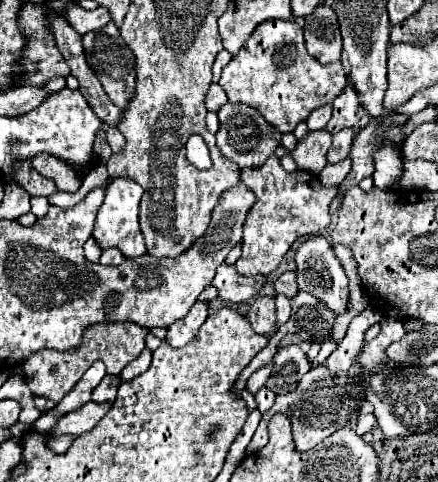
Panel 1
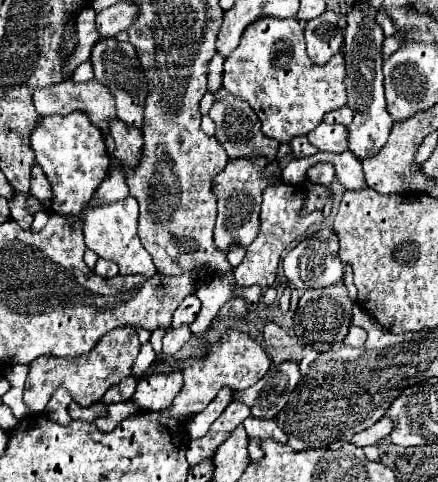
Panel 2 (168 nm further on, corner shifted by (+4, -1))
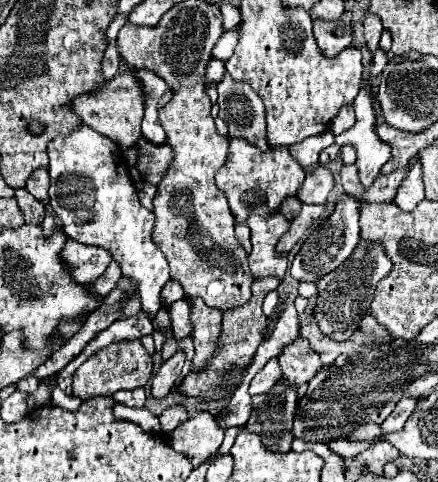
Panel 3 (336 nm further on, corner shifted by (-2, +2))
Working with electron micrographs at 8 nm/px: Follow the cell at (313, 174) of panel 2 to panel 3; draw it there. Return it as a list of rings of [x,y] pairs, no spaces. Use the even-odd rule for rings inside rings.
[[[318,166],[306,174],[306,180],[298,192],[298,200],[302,204],[324,204],[332,186],[334,182],[332,182],[330,170],[324,166]]]

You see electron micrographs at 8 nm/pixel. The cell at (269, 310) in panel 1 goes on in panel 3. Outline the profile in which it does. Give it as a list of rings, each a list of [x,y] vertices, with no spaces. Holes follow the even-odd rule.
[[[296,338],[288,348],[284,348],[278,360],[282,366],[284,378],[292,386],[308,384],[324,368],[324,364],[320,362],[320,356],[316,356],[308,340],[304,338]]]

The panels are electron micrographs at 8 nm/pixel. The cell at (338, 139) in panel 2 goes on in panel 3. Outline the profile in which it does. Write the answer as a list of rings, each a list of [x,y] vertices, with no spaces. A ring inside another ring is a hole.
[[[328,130],[320,136],[310,136],[298,144],[289,146],[289,152],[294,160],[302,164],[302,168],[312,168],[318,164],[320,152],[330,144],[334,144],[334,134]]]

